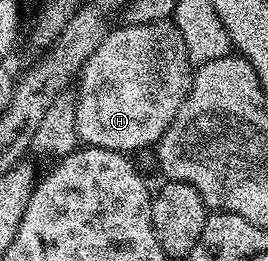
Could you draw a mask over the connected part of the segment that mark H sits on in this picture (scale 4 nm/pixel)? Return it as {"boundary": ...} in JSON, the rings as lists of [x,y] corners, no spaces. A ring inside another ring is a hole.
{"boundary":[[[173,21],[153,22],[128,26],[125,24],[111,29],[106,39],[88,56],[82,65],[82,72],[76,79],[78,94],[74,98],[76,108],[76,132],[79,143],[100,149],[112,149],[123,152],[153,147],[162,139],[166,125],[172,121],[175,112],[184,104],[190,91],[192,64],[184,48],[184,40]]]}

